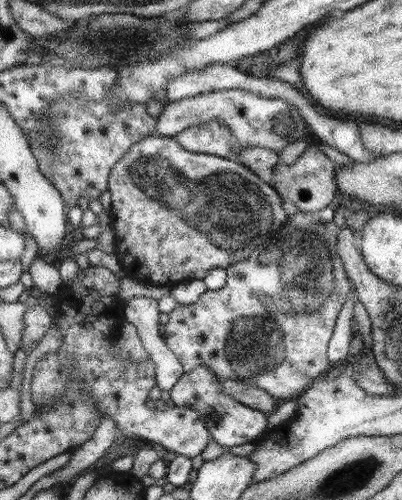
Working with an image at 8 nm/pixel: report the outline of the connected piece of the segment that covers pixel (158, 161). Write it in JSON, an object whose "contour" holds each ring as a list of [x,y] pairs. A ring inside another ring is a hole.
{"contour":[[[152,134],[136,143],[130,151],[127,152],[119,163],[116,163],[111,171],[109,179],[109,191],[112,204],[110,211],[111,226],[116,237],[116,255],[122,264],[126,276],[140,282],[143,285],[157,286],[175,286],[192,280],[203,280],[206,274],[214,268],[232,267],[233,264],[248,258],[252,250],[260,244],[264,244],[268,238],[280,230],[289,219],[288,214],[282,208],[282,200],[276,189],[266,183],[256,175],[250,168],[247,168],[241,162],[226,157],[214,156],[208,153],[188,152],[175,137],[165,137],[158,134]]]}

